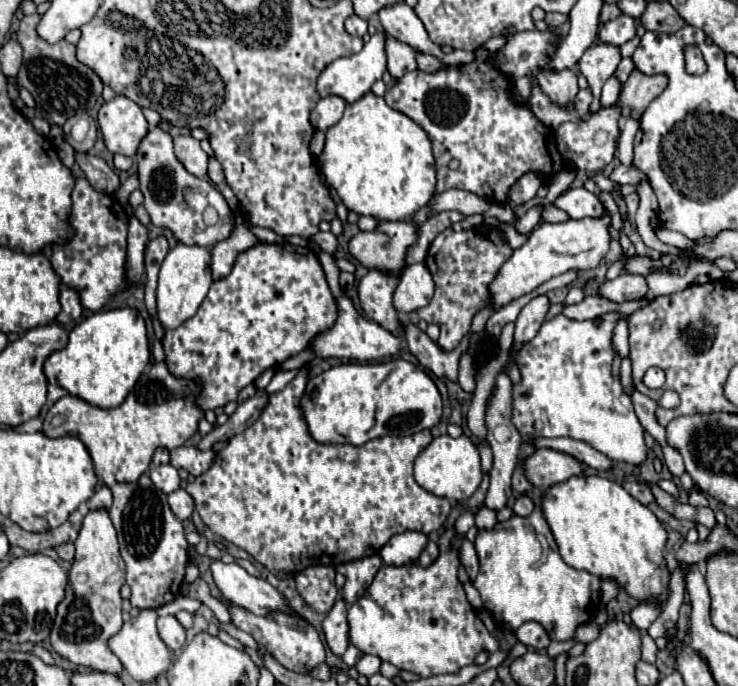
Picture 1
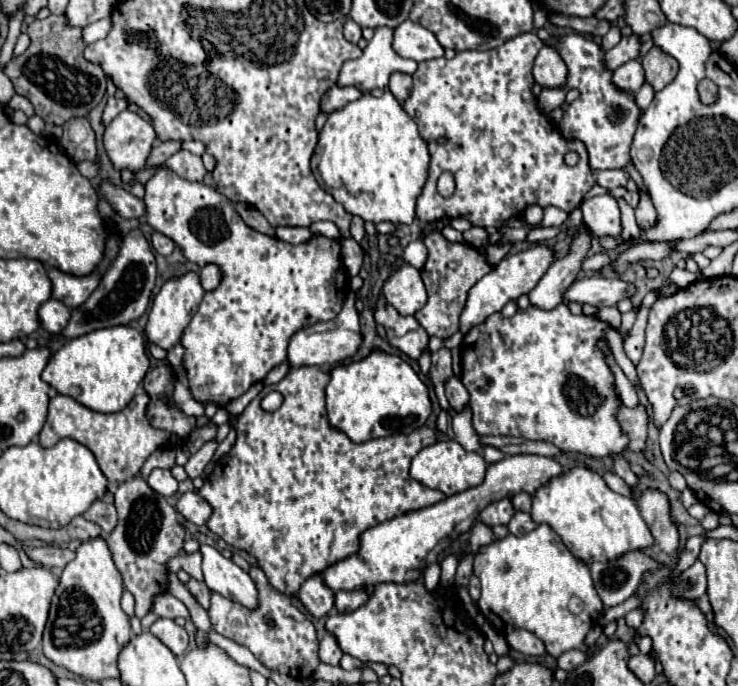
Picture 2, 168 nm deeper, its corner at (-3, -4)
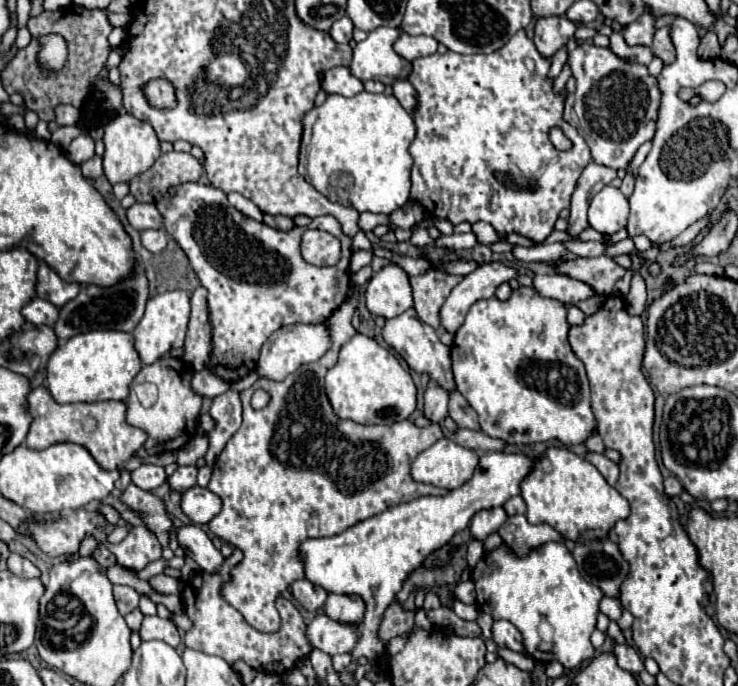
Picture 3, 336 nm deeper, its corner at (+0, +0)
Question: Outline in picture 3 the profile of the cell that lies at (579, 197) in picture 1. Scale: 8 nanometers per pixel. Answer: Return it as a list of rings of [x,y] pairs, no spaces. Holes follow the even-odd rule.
[[[606,185],[600,193],[594,195],[588,207],[588,221],[600,233],[614,235],[626,227],[628,221],[628,199],[620,189]]]

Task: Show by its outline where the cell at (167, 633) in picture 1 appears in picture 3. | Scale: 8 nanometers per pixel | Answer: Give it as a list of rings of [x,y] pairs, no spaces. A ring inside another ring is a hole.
[[[144,617],[142,627],[140,627],[140,639],[142,641],[164,641],[170,647],[176,647],[180,643],[180,633],[176,629],[176,625],[170,619],[160,619],[156,617]]]

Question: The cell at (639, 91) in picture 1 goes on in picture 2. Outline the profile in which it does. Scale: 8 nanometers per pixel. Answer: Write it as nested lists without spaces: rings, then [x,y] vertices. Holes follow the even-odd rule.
[[[653,47],[643,59],[641,65],[645,69],[645,81],[655,89],[661,91],[665,85],[669,85],[675,75],[677,75],[677,61],[665,53],[661,53],[661,49]]]

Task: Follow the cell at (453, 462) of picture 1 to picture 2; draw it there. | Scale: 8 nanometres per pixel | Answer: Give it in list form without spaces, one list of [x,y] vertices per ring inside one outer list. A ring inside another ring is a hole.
[[[455,439],[437,441],[435,445],[425,447],[411,461],[411,477],[415,481],[431,487],[431,489],[443,491],[447,497],[481,485],[481,481],[485,479],[485,471],[487,471],[487,463],[485,463],[483,455],[481,453],[469,453],[469,451],[465,451]]]

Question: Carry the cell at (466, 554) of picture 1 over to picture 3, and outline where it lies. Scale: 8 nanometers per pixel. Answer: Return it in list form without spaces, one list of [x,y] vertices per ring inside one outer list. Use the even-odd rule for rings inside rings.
[[[460,581],[456,583],[456,587],[452,589],[452,597],[466,603],[466,605],[474,605],[476,601],[476,593],[474,593],[474,583],[472,581]]]

